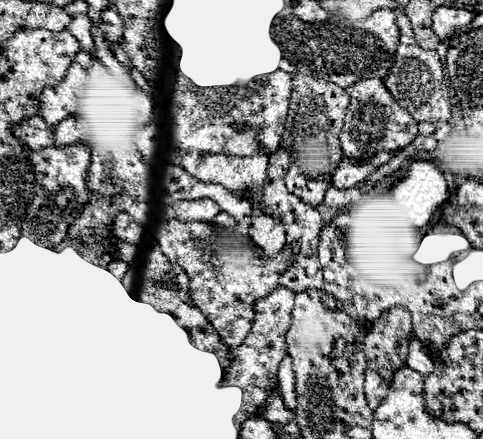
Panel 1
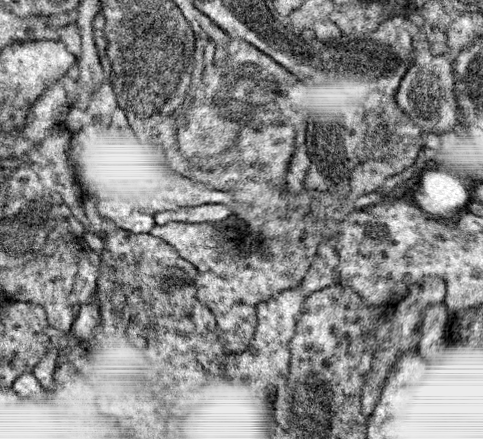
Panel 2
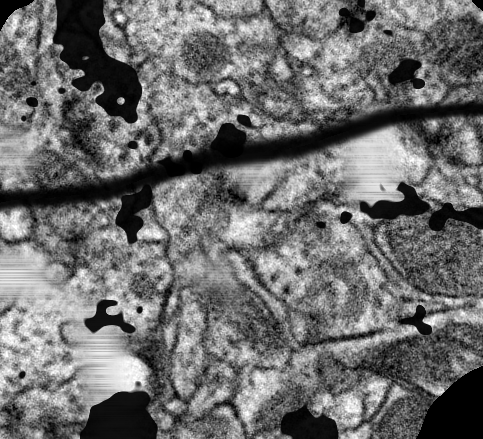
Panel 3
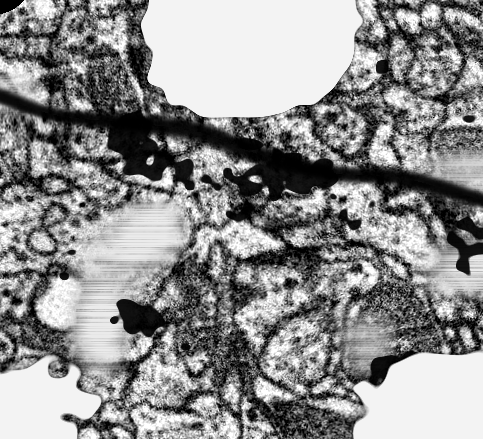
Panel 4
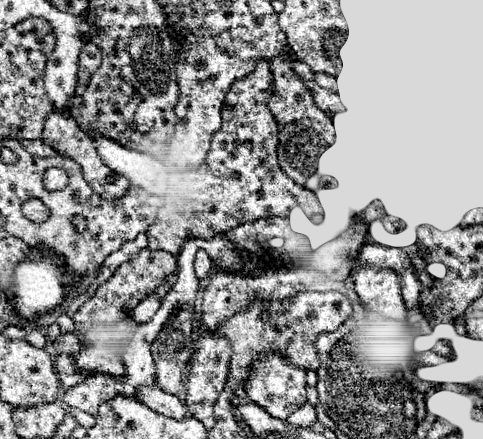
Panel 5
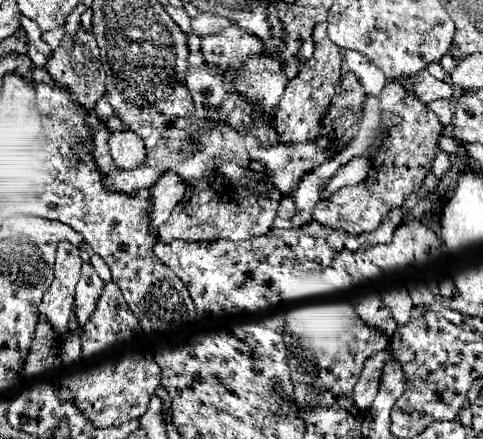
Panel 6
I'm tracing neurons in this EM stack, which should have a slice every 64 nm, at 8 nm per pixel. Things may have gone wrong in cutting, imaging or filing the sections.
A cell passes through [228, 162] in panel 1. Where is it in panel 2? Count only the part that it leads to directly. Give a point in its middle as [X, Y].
[263, 155]

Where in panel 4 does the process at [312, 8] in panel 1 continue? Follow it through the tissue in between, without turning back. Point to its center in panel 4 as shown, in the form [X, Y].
[205, 404]

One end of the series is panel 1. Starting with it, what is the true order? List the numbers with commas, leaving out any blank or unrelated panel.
1, 2, 3, 4, 5, 6

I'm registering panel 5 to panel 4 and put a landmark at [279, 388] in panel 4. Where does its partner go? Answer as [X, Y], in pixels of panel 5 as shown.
[257, 405]

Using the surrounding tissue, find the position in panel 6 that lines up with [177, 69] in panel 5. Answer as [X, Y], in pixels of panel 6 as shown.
[283, 364]

